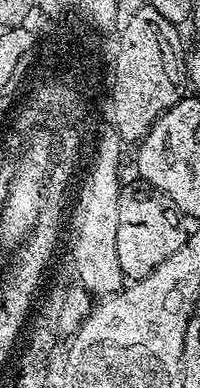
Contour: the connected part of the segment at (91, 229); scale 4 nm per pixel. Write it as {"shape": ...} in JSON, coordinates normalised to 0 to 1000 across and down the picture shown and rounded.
{"shape":[[[530,325],[530,330],[505,340],[505,353],[495,353],[485,361],[485,384],[475,384],[465,392],[465,425],[455,425],[450,433],[430,438],[425,456],[415,456],[415,443],[415,451],[400,456],[395,472],[380,477],[375,505],[385,495],[385,518],[375,518],[375,513],[360,518],[355,534],[335,546],[335,619],[345,608],[345,639],[355,647],[365,647],[365,691],[375,698],[385,698],[390,716],[405,719],[390,722],[400,740],[430,742],[445,753],[450,765],[465,768],[530,768],[580,760],[585,753],[605,750],[615,735],[635,722],[635,714],[625,714],[625,709],[615,706],[615,696],[595,686],[595,660],[575,647],[575,593],[585,590],[585,582],[595,577],[595,531],[585,528],[585,513],[605,508],[605,497],[615,492],[615,477],[605,477],[600,469],[585,466],[585,451],[595,451],[605,443],[605,379],[615,379],[615,363],[595,343],[585,343],[580,330],[560,325]]]}

